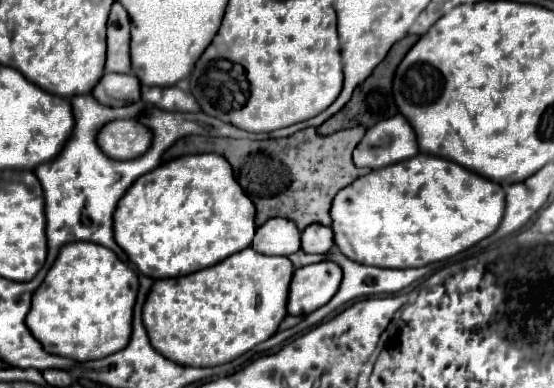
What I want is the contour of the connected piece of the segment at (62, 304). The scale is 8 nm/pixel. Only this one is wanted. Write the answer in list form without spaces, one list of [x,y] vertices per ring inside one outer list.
[[[68,243],[32,297],[28,329],[48,353],[76,361],[108,357],[130,341],[138,285],[136,271],[120,261],[112,249],[98,243]]]

